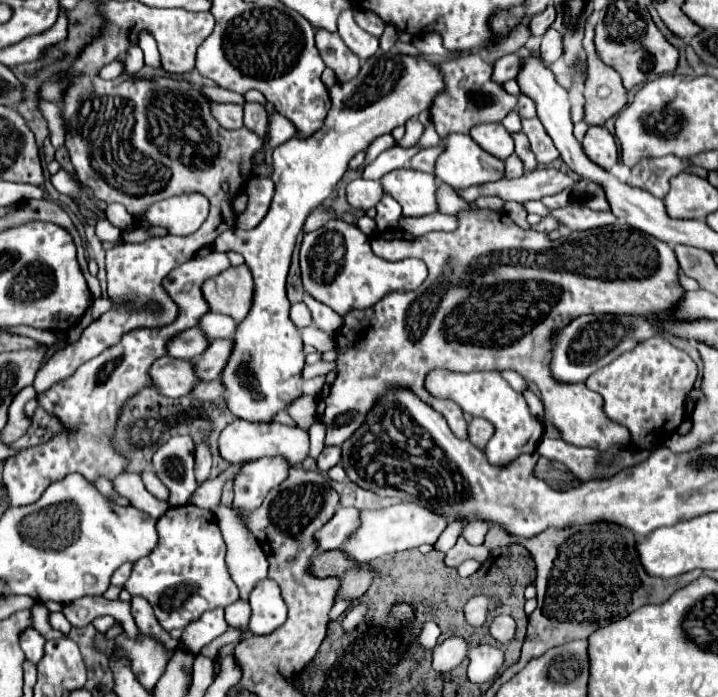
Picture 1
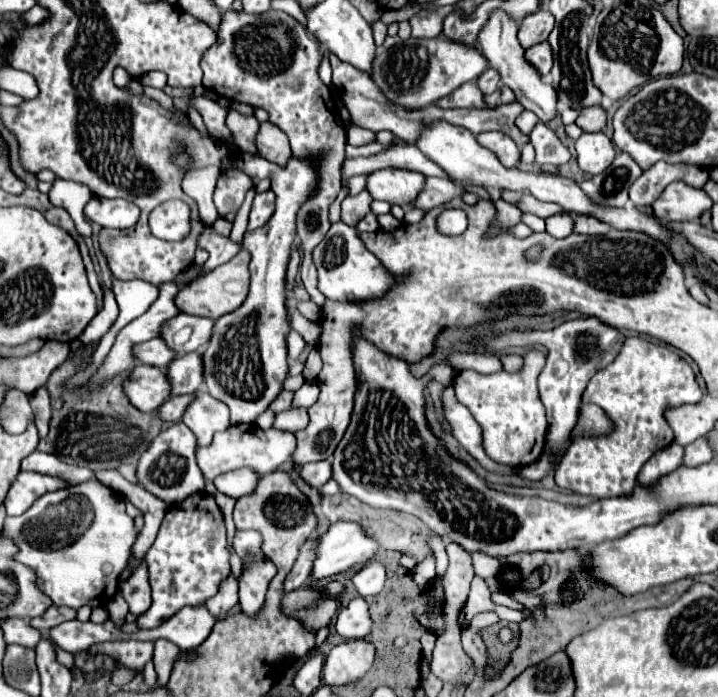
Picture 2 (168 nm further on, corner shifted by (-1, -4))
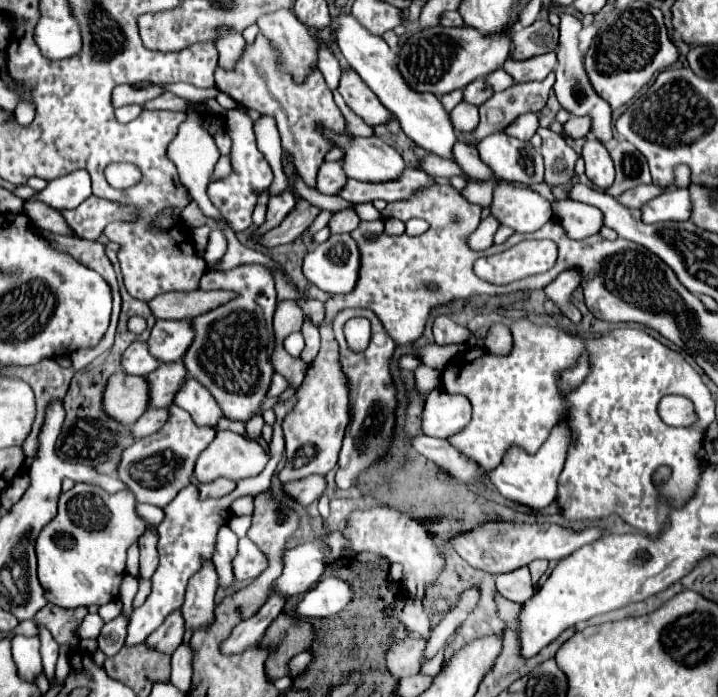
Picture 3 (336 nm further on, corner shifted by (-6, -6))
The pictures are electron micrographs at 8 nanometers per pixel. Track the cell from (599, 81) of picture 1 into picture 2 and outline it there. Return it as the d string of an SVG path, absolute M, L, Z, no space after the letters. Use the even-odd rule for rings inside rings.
M584 107L576 119L584 131L604 131L606 127L606 109L604 107Z

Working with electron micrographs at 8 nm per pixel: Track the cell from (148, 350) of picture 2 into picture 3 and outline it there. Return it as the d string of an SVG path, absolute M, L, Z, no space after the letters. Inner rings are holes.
M135 341L123 353L123 359L121 359L121 369L127 375L141 375L143 377L157 367L159 367L159 361L147 351L147 343L141 343L141 341Z

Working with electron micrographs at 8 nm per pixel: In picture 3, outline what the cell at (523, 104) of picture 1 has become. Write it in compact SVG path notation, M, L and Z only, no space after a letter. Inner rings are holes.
M525 113L525 115L519 115L517 121L513 121L507 129L503 129L509 137L515 137L519 141L529 141L535 131L539 127L539 121L537 121L537 115L535 113Z

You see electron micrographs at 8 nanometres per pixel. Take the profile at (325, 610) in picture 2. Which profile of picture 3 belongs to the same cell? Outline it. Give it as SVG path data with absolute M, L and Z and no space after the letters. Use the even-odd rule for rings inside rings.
M281 613L265 631L259 647L269 651L265 661L265 675L269 681L277 681L287 675L287 663L293 655L309 649L313 641L313 627L291 615Z

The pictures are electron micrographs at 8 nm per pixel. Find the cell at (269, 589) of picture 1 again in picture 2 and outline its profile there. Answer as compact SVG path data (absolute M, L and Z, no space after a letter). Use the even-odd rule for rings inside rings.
M262 559L260 563L250 565L248 569L242 571L242 577L238 581L240 585L240 609L256 617L266 601L266 591L270 585L270 579L276 575L276 567L270 559Z

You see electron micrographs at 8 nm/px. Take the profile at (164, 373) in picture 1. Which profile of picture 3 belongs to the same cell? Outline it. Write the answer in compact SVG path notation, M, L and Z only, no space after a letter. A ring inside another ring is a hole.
M115 371L105 385L103 391L103 411L123 425L135 423L145 411L149 403L149 385L145 377L125 375L123 371Z

